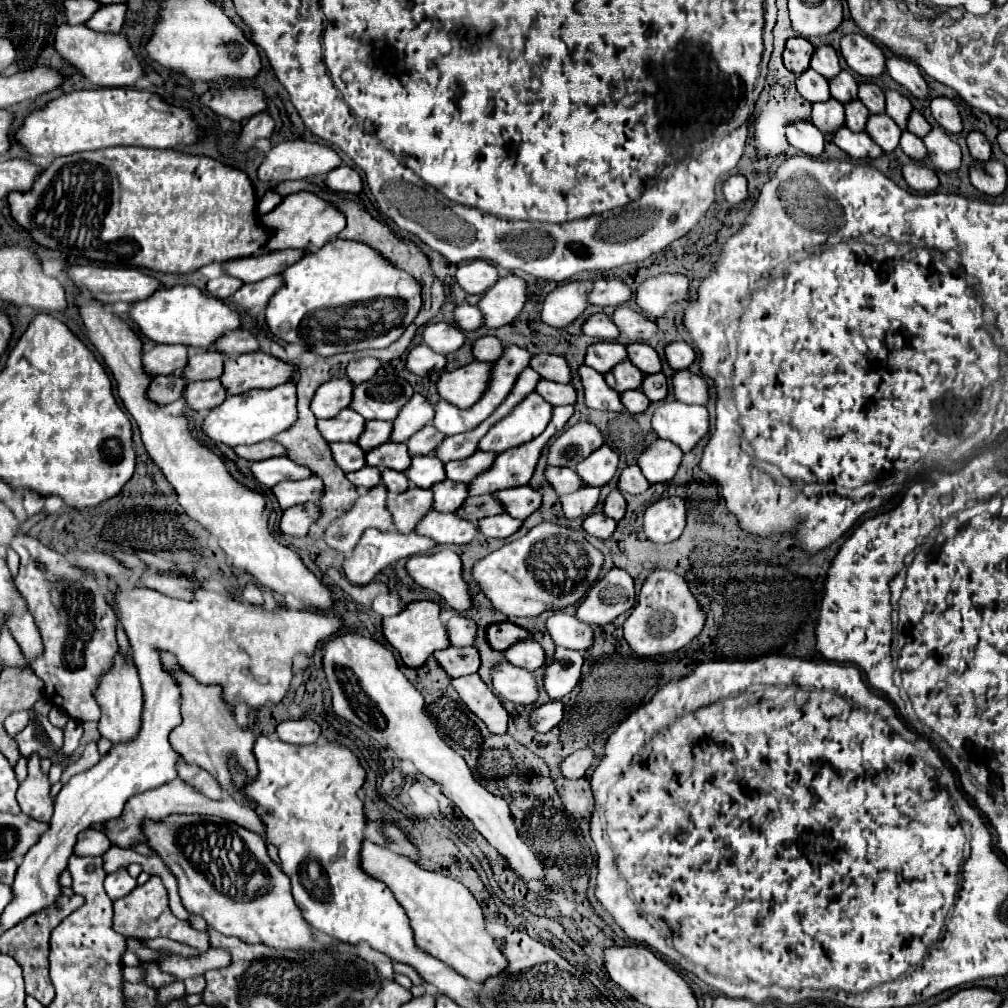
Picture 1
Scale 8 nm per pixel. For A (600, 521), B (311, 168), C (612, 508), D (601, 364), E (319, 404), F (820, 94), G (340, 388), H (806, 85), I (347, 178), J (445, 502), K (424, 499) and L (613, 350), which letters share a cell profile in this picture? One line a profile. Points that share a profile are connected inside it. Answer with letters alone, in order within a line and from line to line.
A
B
C
D L
E G
F H
I
J
K

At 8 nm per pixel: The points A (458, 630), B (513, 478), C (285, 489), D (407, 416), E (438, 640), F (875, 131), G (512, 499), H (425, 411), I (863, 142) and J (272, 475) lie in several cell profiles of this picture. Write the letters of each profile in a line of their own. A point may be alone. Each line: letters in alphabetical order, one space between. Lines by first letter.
A
B
C
D H
E
F
G
I
J

